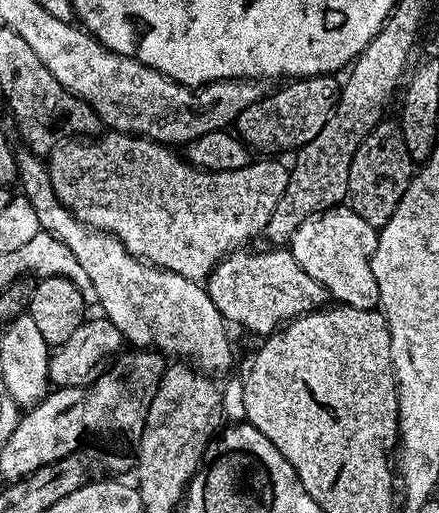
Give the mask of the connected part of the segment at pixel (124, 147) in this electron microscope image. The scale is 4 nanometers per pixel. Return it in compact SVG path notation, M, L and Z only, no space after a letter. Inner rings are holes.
M108 131L99 137L89 138L87 141L65 141L59 143L47 156L48 172L50 173L50 183L58 201L78 220L87 227L95 227L98 231L109 231L114 237L118 237L126 245L126 249L136 259L143 259L157 267L166 269L170 273L178 273L187 279L197 281L207 280L208 274L220 264L221 259L225 259L232 251L241 250L245 246L247 239L259 236L263 232L264 226L270 221L270 213L274 213L274 205L282 197L282 193L288 184L289 168L284 167L272 157L260 157L255 161L247 163L242 169L233 171L200 171L193 167L187 158L175 155L171 146L156 143L153 139L146 139L143 135L123 135L120 131Z

